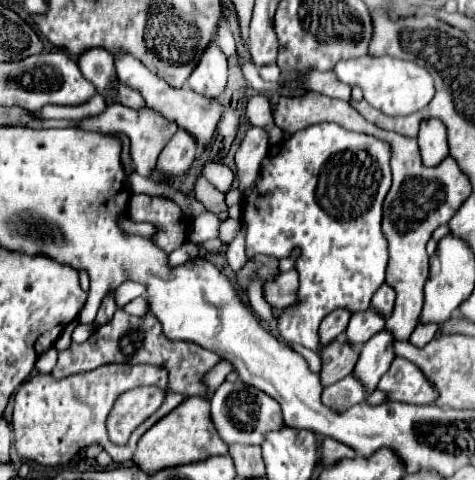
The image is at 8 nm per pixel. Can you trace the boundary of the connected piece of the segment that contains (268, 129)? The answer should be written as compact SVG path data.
M260 94L258 96L250 96L248 104L246 104L246 116L248 116L252 126L258 126L268 134L270 146L282 142L282 130L278 126L274 126L270 102L268 102L266 96L260 96Z

